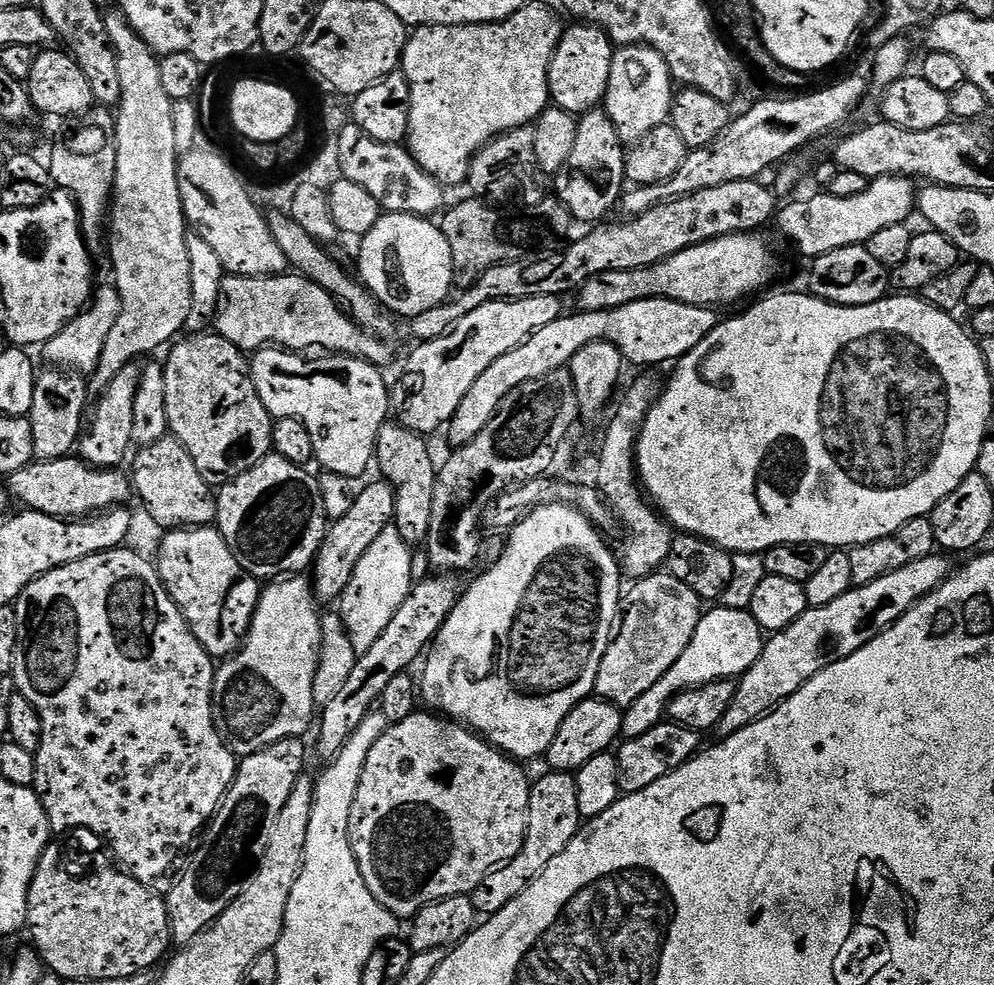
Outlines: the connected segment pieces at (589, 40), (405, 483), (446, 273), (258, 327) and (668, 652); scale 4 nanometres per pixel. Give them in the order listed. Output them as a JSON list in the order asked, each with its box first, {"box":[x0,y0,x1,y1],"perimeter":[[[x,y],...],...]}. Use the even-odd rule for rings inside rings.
[{"box":[548,22,614,114],"perimeter":[[[576,22],[573,25],[573,28],[565,27],[564,37],[554,50],[548,71],[548,94],[555,107],[573,114],[583,114],[592,112],[604,103],[614,45],[610,37],[593,24]]]},{"box":[374,422,438,546],"perimeter":[[[386,422],[382,430],[378,430],[376,439],[376,455],[374,457],[375,467],[380,467],[379,475],[392,485],[396,491],[394,498],[394,518],[392,524],[402,534],[402,542],[410,546],[424,546],[428,543],[430,534],[430,518],[434,515],[434,486],[436,485],[436,474],[438,471],[437,461],[432,461],[432,452],[423,435],[419,432],[412,432],[409,428],[403,428],[395,422]]]},{"box":[359,212,454,318],"perimeter":[[[384,212],[359,244],[359,279],[389,313],[411,318],[449,299],[454,288],[452,255],[439,223],[423,216]]]},{"box":[214,274,392,366],"perimeter":[[[231,274],[225,275],[224,278],[224,302],[220,305],[220,314],[216,319],[214,325],[215,331],[222,338],[226,338],[226,342],[230,342],[234,346],[238,346],[240,351],[245,354],[255,354],[260,351],[262,348],[267,348],[269,346],[275,346],[278,348],[282,348],[285,350],[291,350],[297,354],[303,353],[304,348],[324,348],[325,353],[335,354],[338,356],[353,356],[354,358],[358,358],[359,360],[365,360],[366,362],[370,362],[371,364],[377,366],[385,366],[384,364],[388,364],[392,360],[392,348],[387,339],[381,338],[376,335],[375,332],[369,332],[367,328],[364,327],[363,324],[357,322],[345,309],[341,308],[340,303],[332,297],[326,290],[322,290],[322,286],[318,286],[314,282],[310,282],[306,279],[305,276],[299,274],[281,274],[278,276],[233,276]]]},{"box":[595,570,702,710],"perimeter":[[[661,570],[655,576],[647,576],[644,580],[637,580],[631,587],[632,589],[629,592],[627,589],[626,595],[623,597],[622,615],[619,617],[618,627],[615,629],[612,641],[608,643],[608,649],[598,666],[598,674],[596,675],[595,695],[601,700],[609,700],[610,703],[615,704],[621,710],[628,708],[641,694],[646,694],[646,690],[650,690],[650,686],[654,686],[654,682],[658,682],[662,678],[662,674],[666,674],[666,670],[670,670],[670,666],[674,666],[674,662],[678,662],[678,658],[682,658],[682,650],[686,650],[686,646],[690,646],[690,638],[694,638],[694,630],[698,626],[702,615],[700,596],[694,594],[694,590],[690,590],[690,586],[678,582],[678,578],[668,575],[667,571]]]}]

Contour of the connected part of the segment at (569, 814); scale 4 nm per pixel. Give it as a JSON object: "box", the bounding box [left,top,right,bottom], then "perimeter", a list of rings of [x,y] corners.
{"box":[470,771,582,918],"perimeter":[[[545,771],[545,776],[540,781],[532,784],[530,794],[530,806],[528,807],[528,825],[526,826],[526,838],[522,842],[522,850],[514,859],[503,864],[500,868],[494,869],[490,875],[470,894],[472,905],[476,908],[481,917],[487,918],[498,914],[526,886],[530,886],[543,874],[546,866],[570,846],[570,842],[580,833],[582,821],[578,814],[578,790],[576,789],[576,778],[570,772]]]}

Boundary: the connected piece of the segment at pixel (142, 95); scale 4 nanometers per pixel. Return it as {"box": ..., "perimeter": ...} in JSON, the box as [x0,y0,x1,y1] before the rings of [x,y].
{"box":[90,11,190,394],"perimeter":[[[109,11],[105,15],[104,25],[112,48],[116,51],[118,79],[122,82],[120,103],[115,113],[118,142],[116,187],[110,205],[112,272],[116,275],[115,290],[120,295],[120,313],[118,322],[114,322],[110,335],[106,338],[106,346],[102,346],[102,358],[96,371],[90,376],[91,391],[96,394],[103,392],[106,386],[110,386],[110,382],[114,382],[114,374],[118,374],[118,370],[139,361],[139,356],[171,345],[185,331],[184,323],[190,314],[190,254],[186,250],[186,238],[190,235],[190,229],[184,218],[180,193],[180,161],[175,148],[172,113],[174,101],[162,87],[158,71],[160,57],[150,50],[150,46],[146,46],[146,42],[142,42],[123,12]]]}

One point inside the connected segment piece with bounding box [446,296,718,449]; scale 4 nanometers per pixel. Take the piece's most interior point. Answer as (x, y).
(655, 331)

